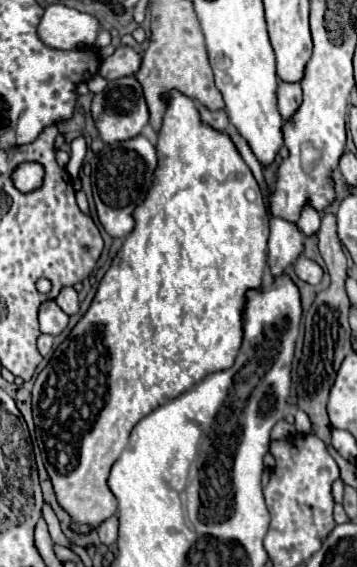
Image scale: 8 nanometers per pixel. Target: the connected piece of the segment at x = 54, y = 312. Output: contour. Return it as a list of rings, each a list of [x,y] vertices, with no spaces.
[[[45,301],[39,307],[39,327],[41,333],[47,335],[59,335],[69,323],[69,315],[55,303],[55,301]]]

